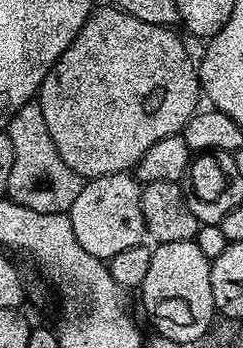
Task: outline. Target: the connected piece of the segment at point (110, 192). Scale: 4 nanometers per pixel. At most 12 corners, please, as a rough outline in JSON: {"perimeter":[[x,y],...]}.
{"perimeter":[[90,178],[68,217],[106,261],[146,236],[140,182]]}

